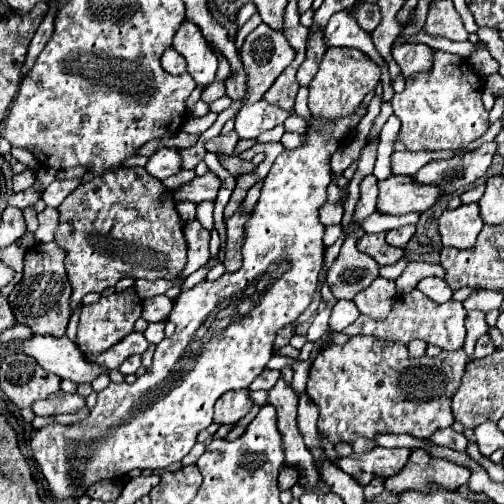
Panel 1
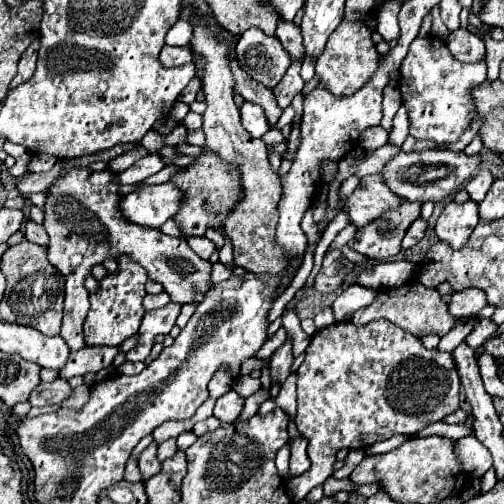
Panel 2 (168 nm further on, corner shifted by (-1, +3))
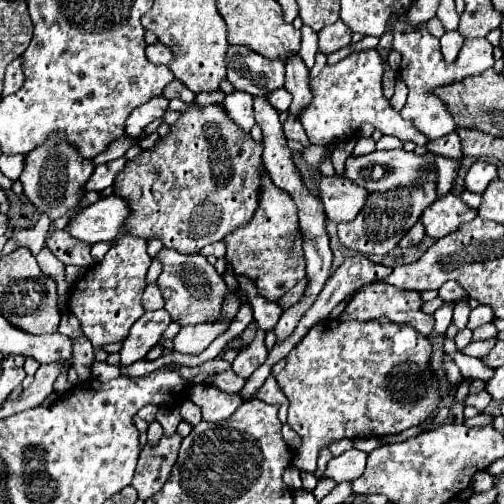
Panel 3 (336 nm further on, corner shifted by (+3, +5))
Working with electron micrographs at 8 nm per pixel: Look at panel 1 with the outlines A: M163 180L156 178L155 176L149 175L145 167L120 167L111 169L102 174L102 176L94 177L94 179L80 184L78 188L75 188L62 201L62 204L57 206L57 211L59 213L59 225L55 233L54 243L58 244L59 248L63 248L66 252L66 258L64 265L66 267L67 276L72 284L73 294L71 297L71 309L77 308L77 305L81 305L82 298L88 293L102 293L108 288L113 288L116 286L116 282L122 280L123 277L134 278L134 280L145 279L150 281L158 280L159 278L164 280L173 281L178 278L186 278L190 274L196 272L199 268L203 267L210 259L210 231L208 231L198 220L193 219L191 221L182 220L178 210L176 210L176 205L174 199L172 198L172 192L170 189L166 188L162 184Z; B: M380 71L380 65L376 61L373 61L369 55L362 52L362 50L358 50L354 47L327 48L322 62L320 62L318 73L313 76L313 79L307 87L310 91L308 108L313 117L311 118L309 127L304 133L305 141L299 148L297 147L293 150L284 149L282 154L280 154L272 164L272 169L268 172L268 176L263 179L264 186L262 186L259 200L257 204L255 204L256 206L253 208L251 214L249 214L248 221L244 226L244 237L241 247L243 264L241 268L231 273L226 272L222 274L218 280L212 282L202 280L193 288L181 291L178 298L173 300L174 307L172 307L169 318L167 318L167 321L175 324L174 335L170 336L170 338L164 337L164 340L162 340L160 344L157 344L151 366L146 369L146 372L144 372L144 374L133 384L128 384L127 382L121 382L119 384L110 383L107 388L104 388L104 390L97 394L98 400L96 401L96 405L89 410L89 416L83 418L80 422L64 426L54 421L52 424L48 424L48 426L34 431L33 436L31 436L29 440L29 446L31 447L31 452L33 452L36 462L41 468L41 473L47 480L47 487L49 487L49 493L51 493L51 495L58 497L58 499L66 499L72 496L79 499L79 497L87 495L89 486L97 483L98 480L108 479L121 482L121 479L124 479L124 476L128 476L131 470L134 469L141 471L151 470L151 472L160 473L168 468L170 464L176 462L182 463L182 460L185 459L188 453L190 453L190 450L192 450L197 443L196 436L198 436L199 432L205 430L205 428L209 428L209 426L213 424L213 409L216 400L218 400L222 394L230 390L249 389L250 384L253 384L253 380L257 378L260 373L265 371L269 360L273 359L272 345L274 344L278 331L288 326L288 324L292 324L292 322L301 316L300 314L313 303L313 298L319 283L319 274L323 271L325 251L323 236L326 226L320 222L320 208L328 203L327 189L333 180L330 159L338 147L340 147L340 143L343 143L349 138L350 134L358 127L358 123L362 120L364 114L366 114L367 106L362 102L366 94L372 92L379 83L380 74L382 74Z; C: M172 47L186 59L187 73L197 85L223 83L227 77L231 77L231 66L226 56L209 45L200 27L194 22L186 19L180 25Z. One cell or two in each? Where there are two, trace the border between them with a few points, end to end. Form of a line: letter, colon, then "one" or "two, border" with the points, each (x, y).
A: two, border (186, 222), (182, 227), (186, 242), (186, 258), (185, 264), (178, 275), (179, 277)
B: two, border (362, 103), (351, 115), (333, 121), (313, 117)
C: two, border (212, 48), (217, 61), (214, 81)

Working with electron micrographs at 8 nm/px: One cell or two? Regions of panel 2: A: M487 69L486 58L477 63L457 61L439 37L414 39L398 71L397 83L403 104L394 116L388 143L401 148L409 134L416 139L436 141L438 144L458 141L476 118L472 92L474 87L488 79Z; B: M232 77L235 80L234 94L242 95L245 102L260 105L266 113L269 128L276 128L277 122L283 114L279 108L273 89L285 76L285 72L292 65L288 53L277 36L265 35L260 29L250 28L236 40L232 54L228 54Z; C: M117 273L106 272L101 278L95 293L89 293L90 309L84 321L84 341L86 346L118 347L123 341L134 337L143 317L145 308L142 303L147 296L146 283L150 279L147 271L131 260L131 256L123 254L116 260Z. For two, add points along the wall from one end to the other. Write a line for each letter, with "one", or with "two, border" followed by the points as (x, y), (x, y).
A: two, border (403, 104), (407, 111), (408, 131), (410, 133)
B: two, border (234, 53), (236, 61), (245, 72), (254, 80), (272, 90)
C: one

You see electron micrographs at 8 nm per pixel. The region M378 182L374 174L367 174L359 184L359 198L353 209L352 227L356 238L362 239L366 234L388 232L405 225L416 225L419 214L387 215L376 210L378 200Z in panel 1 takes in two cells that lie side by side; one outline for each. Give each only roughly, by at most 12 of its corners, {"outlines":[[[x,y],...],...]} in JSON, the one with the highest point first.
{"outlines":[[[374,174],[359,184],[353,215],[353,233],[366,235],[361,222],[376,211],[379,194]],[[378,210],[361,222],[366,234],[416,225],[419,214]]]}

